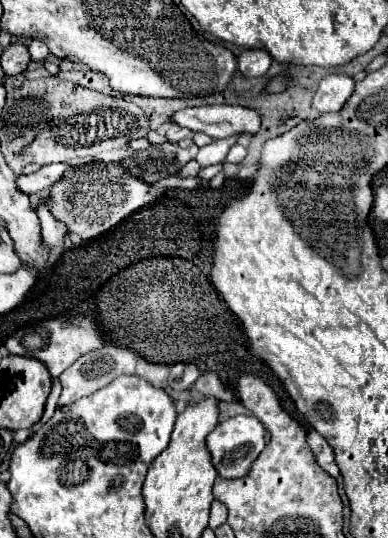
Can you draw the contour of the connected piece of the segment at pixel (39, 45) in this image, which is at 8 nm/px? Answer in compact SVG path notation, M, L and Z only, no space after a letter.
M31 40L31 44L29 44L29 54L31 54L31 62L41 62L41 60L45 60L45 56L49 54L49 50L47 50L47 46L45 46L43 42Z

